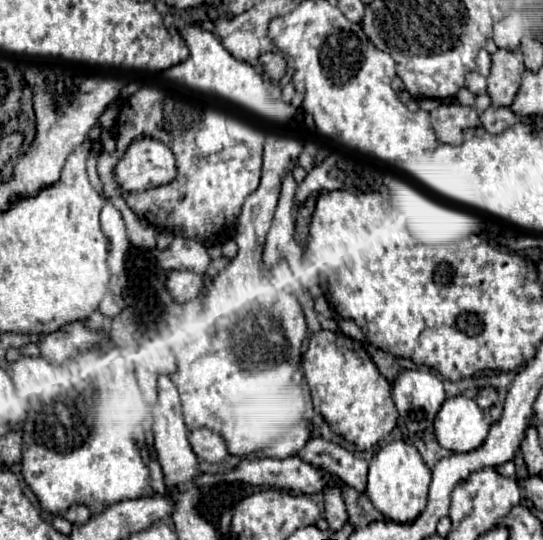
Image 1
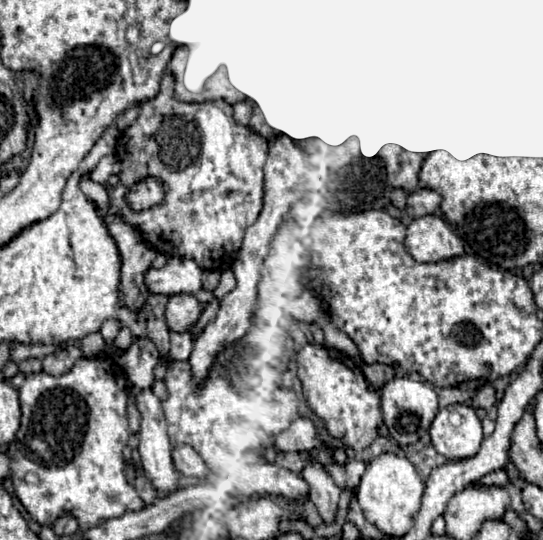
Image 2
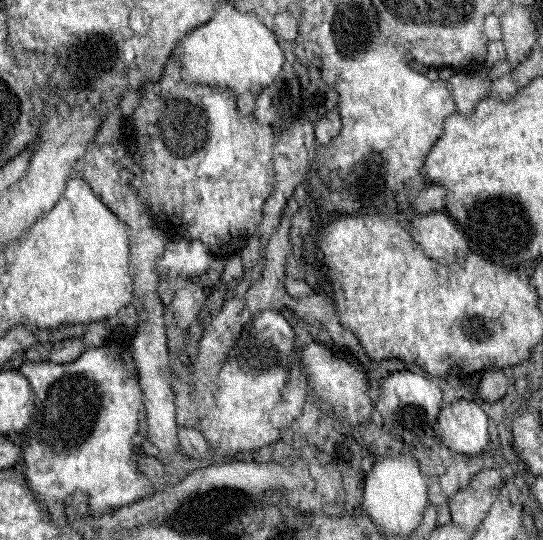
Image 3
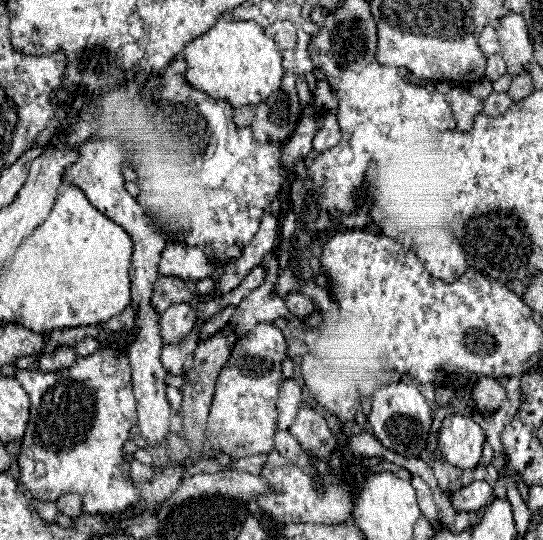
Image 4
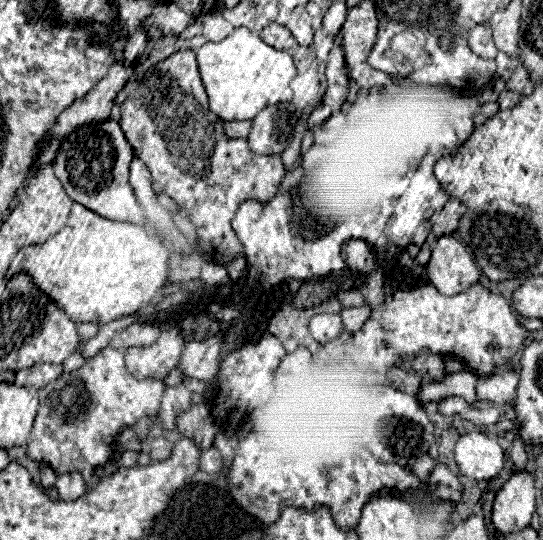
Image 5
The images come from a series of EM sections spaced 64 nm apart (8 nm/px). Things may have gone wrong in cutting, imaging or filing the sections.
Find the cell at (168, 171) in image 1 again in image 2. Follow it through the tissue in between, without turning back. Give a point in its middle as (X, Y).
(149, 194)

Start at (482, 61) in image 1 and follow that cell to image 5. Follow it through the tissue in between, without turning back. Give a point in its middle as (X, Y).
(480, 38)

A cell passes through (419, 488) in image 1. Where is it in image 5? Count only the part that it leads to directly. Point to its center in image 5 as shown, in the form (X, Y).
(389, 533)

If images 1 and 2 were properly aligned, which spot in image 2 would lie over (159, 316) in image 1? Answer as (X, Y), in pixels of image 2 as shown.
(159, 334)

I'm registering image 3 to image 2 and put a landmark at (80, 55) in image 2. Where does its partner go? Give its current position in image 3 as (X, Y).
(83, 43)

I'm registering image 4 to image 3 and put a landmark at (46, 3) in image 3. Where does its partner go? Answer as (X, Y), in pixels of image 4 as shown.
(45, 9)

